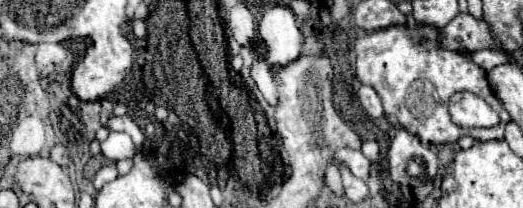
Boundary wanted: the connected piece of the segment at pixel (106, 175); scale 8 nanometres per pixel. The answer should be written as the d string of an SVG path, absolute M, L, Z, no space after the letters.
M110 164L110 166L104 166L104 168L98 170L98 174L96 174L96 178L92 180L92 184L94 184L96 190L100 190L106 182L112 182L112 180L116 180L116 178L118 178L118 170L116 170L114 164Z

